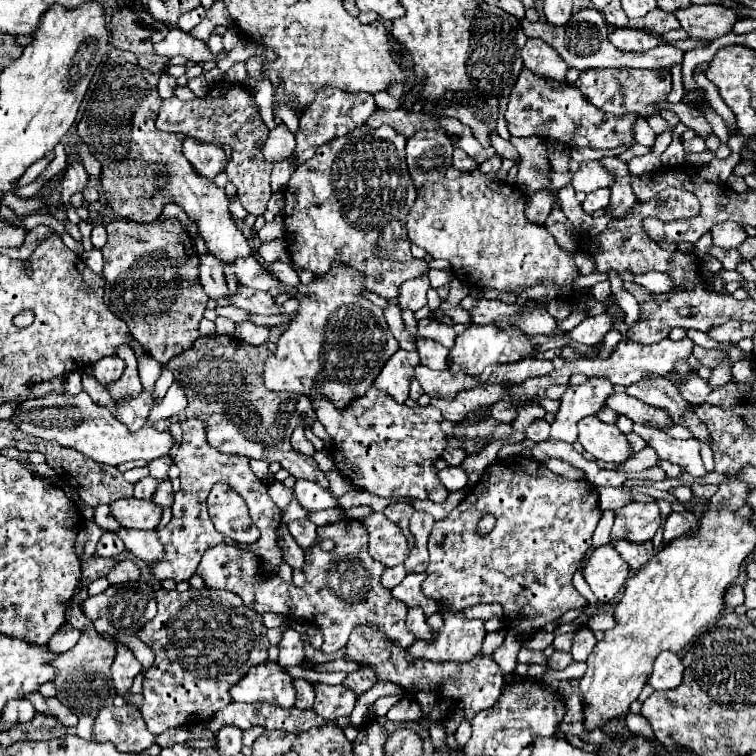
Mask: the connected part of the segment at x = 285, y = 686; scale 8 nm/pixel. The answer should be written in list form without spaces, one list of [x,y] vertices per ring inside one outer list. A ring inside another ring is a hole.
[[[272,660],[252,666],[248,674],[230,690],[234,702],[270,702],[292,708],[296,702],[294,678]]]

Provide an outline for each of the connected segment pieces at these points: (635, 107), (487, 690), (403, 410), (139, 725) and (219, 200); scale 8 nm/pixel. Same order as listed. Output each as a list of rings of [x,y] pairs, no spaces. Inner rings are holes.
[[[590,68],[582,70],[576,80],[580,92],[600,110],[610,114],[628,114],[636,112],[642,118],[656,114],[654,102],[662,102],[668,98],[672,88],[672,76],[668,70],[638,70],[638,68]]]
[[[356,626],[350,634],[346,656],[356,662],[370,662],[378,670],[380,680],[390,680],[400,684],[410,696],[414,696],[422,708],[422,716],[430,722],[444,722],[450,714],[450,708],[462,700],[464,719],[471,720],[480,710],[494,706],[504,688],[504,676],[498,664],[488,654],[476,654],[468,662],[430,662],[414,658],[408,650],[402,650],[384,632],[374,630],[372,626]]]
[[[374,386],[342,412],[322,394],[312,406],[326,432],[334,438],[332,460],[336,468],[348,476],[356,488],[376,496],[412,496],[432,502],[446,500],[448,490],[438,480],[434,462],[442,456],[448,440],[440,430],[442,414],[434,406],[408,408]]]
[[[106,706],[94,722],[94,740],[112,742],[120,752],[144,752],[156,738],[132,706]]]
[[[116,48],[110,50],[92,78],[84,112],[88,136],[80,138],[102,164],[102,190],[106,204],[122,218],[134,222],[152,222],[172,198],[172,202],[178,204],[188,218],[198,224],[210,254],[226,262],[234,262],[238,256],[252,256],[248,240],[242,236],[234,218],[230,216],[226,190],[200,176],[184,158],[184,134],[162,132],[154,126],[162,102],[158,96],[158,80],[158,72],[140,68],[134,54]],[[158,168],[168,170],[170,174],[170,186],[166,186],[166,194],[158,194],[154,190],[154,174]]]

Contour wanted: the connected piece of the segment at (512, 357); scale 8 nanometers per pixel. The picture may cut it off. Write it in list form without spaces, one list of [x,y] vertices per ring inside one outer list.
[[[472,324],[466,332],[456,336],[456,344],[448,354],[448,370],[452,372],[462,372],[468,376],[478,376],[482,374],[484,366],[490,364],[506,364],[506,362],[518,362],[524,358],[530,358],[534,354],[534,344],[530,342],[528,334],[516,328],[506,328],[500,330],[495,324],[476,326]]]

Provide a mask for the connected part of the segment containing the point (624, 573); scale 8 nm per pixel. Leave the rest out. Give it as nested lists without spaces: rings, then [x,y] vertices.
[[[610,544],[596,548],[584,568],[584,578],[600,602],[612,602],[624,588],[628,576],[630,566]]]

